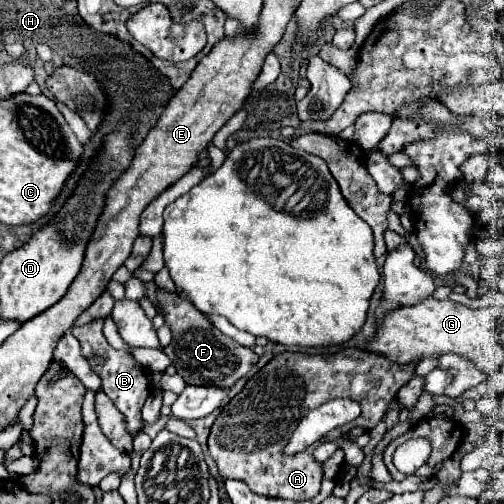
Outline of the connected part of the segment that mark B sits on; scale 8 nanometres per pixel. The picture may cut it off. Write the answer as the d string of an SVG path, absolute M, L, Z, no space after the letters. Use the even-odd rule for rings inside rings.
M94 320L94 322L84 324L80 328L72 328L72 334L78 338L78 342L82 346L82 356L88 360L90 368L102 378L104 394L126 416L126 432L130 432L130 436L134 438L144 426L140 410L142 410L146 398L150 396L150 380L146 376L146 368L142 364L138 364L130 352L114 350L106 342L106 338L102 334L102 320Z

